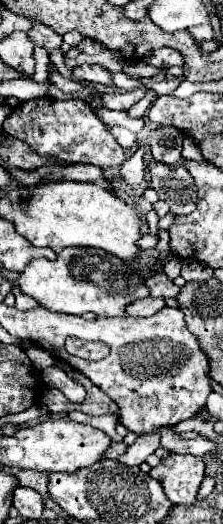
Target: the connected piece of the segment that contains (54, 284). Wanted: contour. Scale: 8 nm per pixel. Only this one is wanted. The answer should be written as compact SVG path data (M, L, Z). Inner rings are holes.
M65 247L53 261L45 257L31 259L23 273L19 273L17 283L19 291L33 297L41 307L69 315L95 313L97 317L121 317L127 303L149 295L139 275L127 271L121 259L93 247Z

